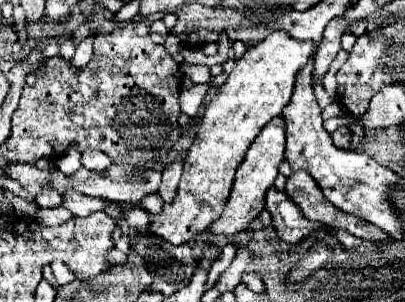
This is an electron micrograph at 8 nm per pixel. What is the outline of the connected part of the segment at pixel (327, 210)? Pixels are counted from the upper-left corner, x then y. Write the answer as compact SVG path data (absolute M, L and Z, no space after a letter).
M294 171L288 177L284 193L290 197L290 201L294 201L300 207L304 217L310 221L320 221L336 229L348 229L352 235L368 241L388 237L382 229L374 227L372 223L358 219L354 215L346 215L344 211L338 211L334 205L330 205L330 201L322 197L322 189L318 189L318 183L308 173Z

